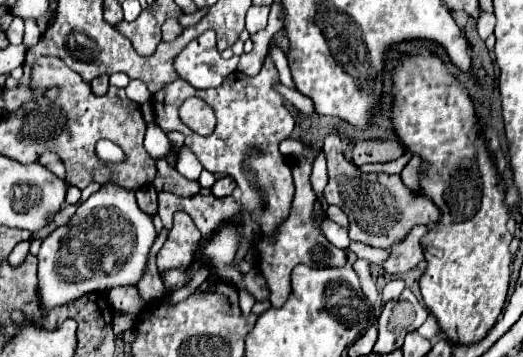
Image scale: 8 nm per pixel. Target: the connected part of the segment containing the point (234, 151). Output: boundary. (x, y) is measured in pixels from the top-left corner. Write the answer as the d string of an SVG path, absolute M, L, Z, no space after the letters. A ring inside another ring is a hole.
M267 57L261 71L255 77L247 77L235 71L227 75L217 89L205 91L191 89L191 85L185 85L185 81L175 79L173 83L165 85L159 93L153 95L155 123L163 129L163 133L181 131L185 135L185 147L199 157L201 165L209 173L229 173L243 193L243 209L251 217L255 217L255 223L265 233L271 233L271 229L275 229L275 225L279 225L279 221L287 217L287 209L291 209L291 197L295 193L291 169L277 149L279 141L289 137L289 133L293 131L295 121L283 105L283 97L273 89L275 81L279 81L279 75L273 61ZM189 97L199 97L213 107L217 117L217 129L211 135L199 137L197 133L189 131L189 127L179 119L177 111L181 103Z

